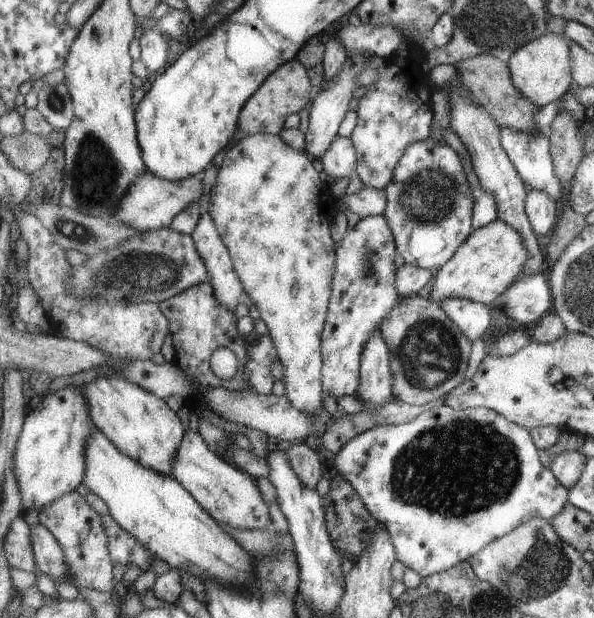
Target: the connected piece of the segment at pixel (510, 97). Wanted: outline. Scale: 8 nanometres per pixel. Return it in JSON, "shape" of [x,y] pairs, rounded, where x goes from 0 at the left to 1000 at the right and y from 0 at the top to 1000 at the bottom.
{"shape":[[[808,89],[788,99],[773,99],[766,104],[769,115],[774,117],[778,134],[798,150],[801,163],[806,163],[825,186],[842,201],[842,206],[862,206],[869,212],[889,212],[889,215],[923,214],[919,210],[902,209],[902,186],[909,183],[909,170],[892,163],[862,131],[859,118],[859,104],[848,102],[830,89]]]}

